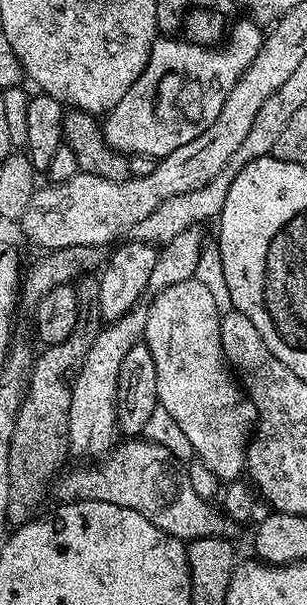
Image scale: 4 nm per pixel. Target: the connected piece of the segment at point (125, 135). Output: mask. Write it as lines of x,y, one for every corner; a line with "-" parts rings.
243,20
227,30
226,40
219,47
192,45
183,39
156,40
142,75
134,79
130,91
126,91
126,95
122,95
122,99
118,99
118,103
103,118
104,143
125,155
141,153
159,159
170,155
170,151
178,151
178,147
190,143
190,139
198,139
198,135
202,135
202,131
206,131
206,127
218,119
226,103
226,95
230,95
234,83
238,83
246,67
250,67
264,42
265,30
260,30
256,26
259,24
253,20

